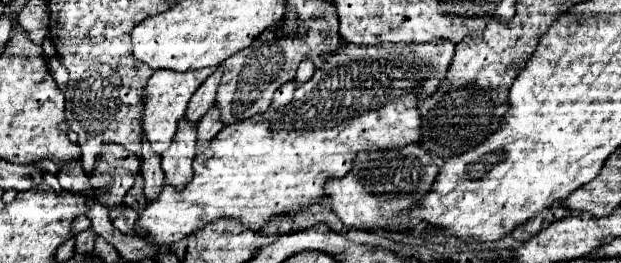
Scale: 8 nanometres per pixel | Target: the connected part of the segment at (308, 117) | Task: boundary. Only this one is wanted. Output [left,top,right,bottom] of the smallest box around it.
[137,40,455,244]

